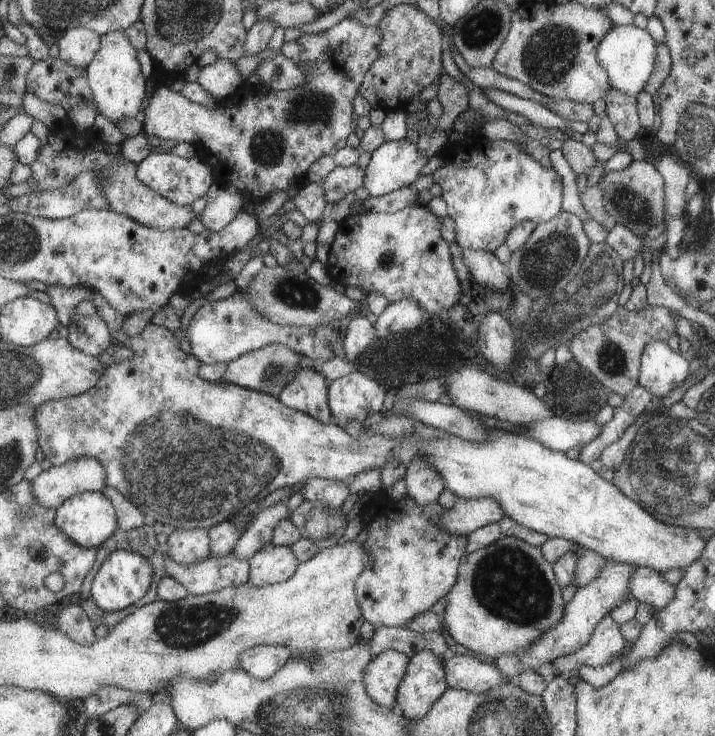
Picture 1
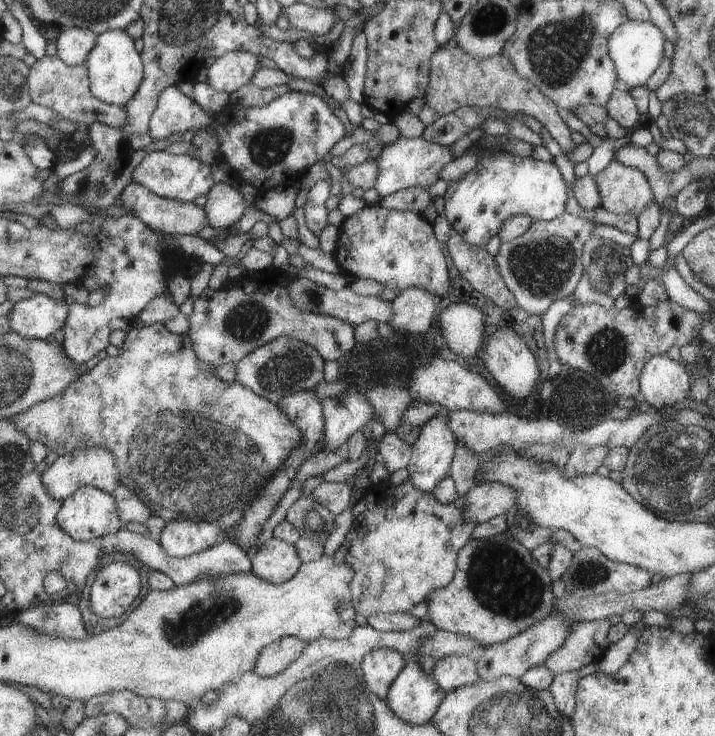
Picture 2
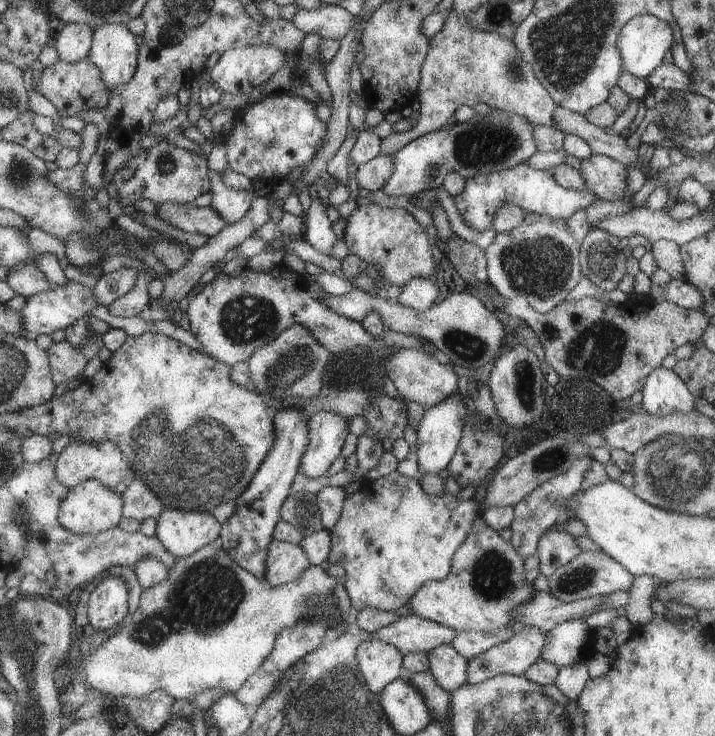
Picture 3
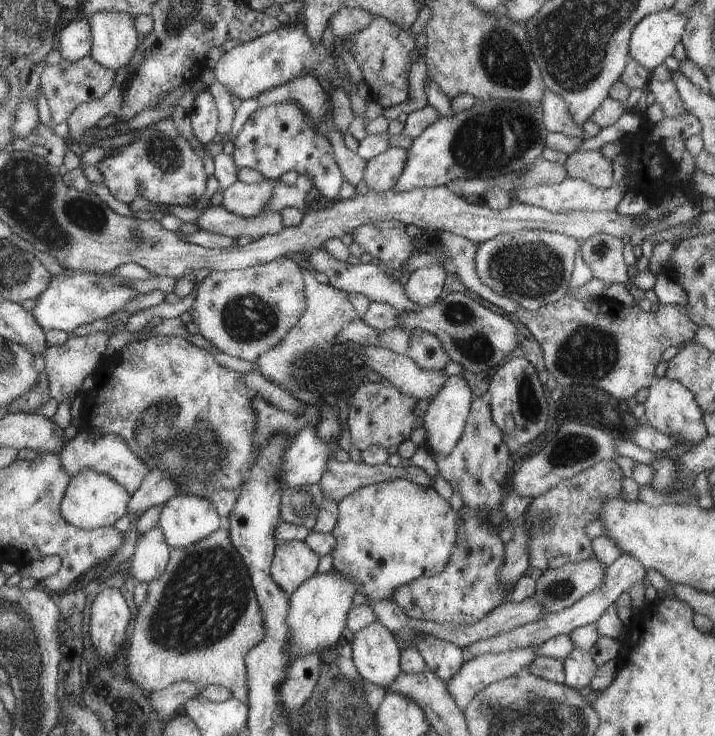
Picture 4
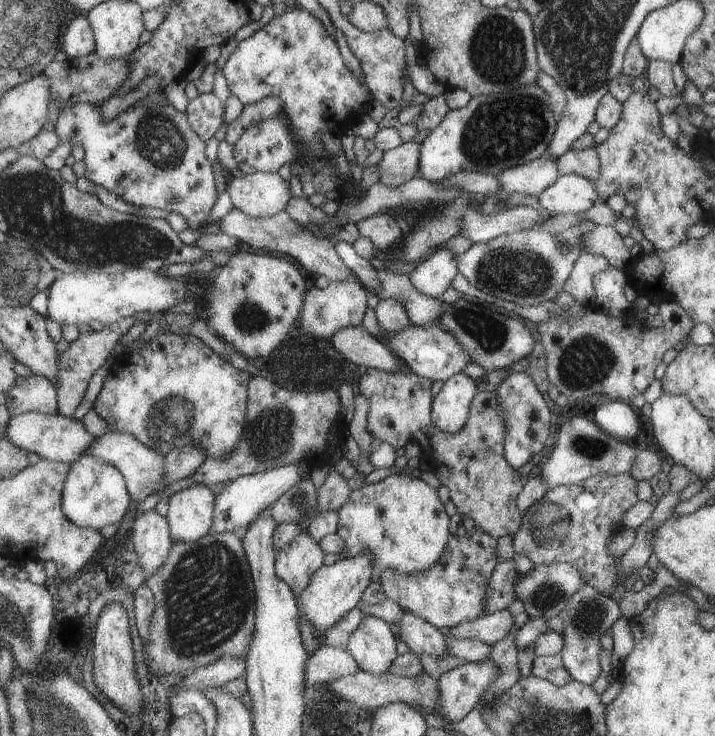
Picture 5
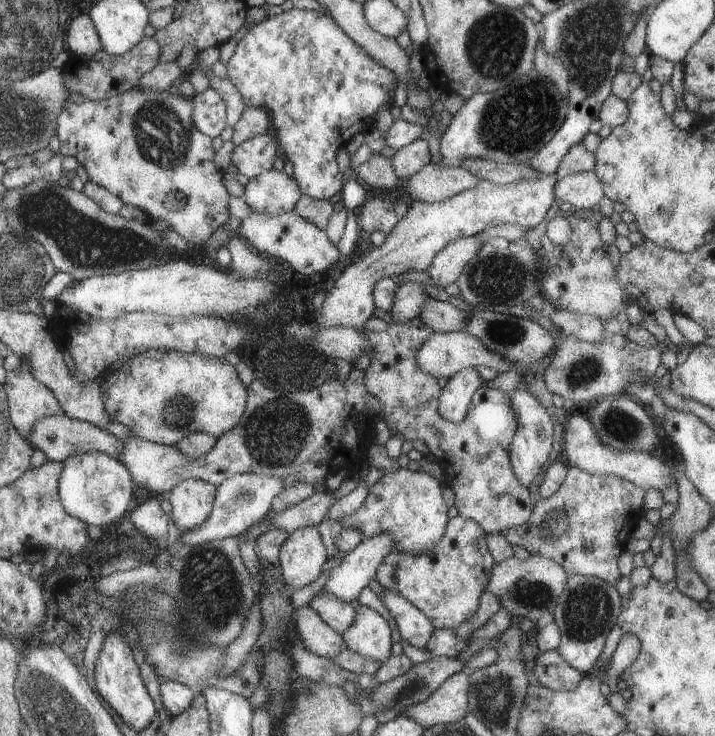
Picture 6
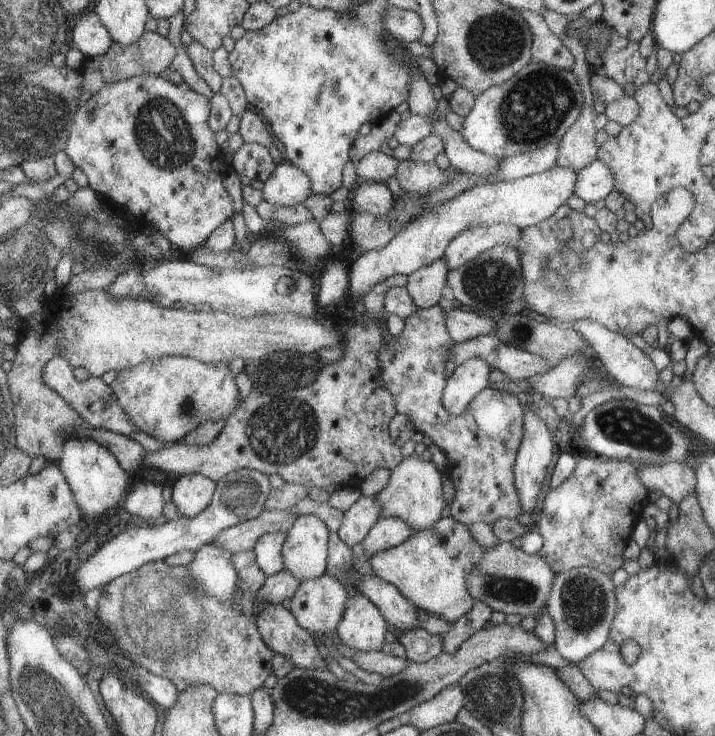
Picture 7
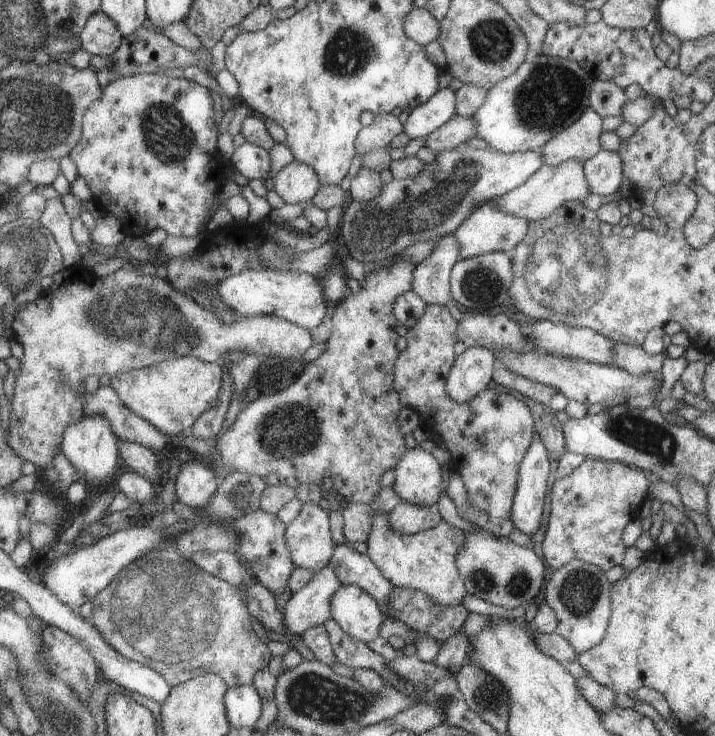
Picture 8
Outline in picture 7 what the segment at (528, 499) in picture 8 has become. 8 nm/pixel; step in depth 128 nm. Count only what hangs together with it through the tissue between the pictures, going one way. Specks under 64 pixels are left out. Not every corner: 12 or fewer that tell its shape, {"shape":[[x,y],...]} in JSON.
{"shape":[[523,409],[523,436],[512,466],[523,512],[531,524],[547,466],[551,434],[533,410]]}

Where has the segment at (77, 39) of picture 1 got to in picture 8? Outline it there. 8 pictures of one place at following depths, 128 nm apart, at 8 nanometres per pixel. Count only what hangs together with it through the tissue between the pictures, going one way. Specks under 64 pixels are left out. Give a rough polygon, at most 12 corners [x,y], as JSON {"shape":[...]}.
{"shape":[[101,11],[77,37],[88,55],[113,54],[122,40]]}

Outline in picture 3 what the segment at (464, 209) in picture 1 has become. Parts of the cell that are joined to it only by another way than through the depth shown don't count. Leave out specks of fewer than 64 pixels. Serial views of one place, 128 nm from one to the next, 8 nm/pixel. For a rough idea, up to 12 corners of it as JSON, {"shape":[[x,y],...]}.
{"shape":[[524,162],[467,178],[453,197],[465,225],[490,227],[510,202],[566,220],[596,199]]}

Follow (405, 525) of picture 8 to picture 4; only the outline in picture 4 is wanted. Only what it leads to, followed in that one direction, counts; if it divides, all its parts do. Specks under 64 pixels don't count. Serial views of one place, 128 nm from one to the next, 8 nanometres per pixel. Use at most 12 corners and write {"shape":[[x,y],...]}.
{"shape":[[333,568],[291,593],[287,654],[334,648],[354,579]]}

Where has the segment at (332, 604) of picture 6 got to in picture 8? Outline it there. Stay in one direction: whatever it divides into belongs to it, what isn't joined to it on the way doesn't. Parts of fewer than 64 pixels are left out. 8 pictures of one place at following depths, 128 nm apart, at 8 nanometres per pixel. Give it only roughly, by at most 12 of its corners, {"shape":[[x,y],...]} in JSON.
{"shape":[[330,563],[287,597],[285,630],[300,635],[331,616],[341,586]]}

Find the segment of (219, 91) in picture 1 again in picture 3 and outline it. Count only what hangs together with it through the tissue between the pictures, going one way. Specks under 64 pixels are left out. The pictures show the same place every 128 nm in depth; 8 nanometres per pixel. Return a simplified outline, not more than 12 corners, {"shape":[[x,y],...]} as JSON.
{"shape":[[271,44],[228,49],[209,78],[224,93],[261,88],[283,64]]}

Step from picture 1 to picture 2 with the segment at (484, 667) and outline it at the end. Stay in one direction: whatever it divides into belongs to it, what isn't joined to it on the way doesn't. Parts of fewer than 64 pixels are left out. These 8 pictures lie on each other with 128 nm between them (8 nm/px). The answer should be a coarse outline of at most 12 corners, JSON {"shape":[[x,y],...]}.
{"shape":[[447,655],[430,675],[451,692],[481,680],[474,656]]}

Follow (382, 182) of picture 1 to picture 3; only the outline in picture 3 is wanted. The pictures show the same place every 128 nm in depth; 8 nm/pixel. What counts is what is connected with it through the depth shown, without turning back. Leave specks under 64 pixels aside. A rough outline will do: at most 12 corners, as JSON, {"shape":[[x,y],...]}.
{"shape":[[475,114],[392,155],[384,195],[437,189],[526,162],[532,127]]}

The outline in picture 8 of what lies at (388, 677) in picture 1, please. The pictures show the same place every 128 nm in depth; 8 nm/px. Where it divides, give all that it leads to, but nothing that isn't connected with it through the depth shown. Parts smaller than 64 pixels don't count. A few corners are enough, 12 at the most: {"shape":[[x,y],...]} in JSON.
{"shape":[[355,584],[331,596],[337,626],[363,644],[375,640],[383,614]]}

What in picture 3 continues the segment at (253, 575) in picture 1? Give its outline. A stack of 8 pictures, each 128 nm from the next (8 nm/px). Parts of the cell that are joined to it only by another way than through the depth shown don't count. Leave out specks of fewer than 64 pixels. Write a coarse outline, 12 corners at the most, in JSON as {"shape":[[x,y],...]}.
{"shape":[[273,539],[263,577],[275,587],[309,566],[298,544]]}

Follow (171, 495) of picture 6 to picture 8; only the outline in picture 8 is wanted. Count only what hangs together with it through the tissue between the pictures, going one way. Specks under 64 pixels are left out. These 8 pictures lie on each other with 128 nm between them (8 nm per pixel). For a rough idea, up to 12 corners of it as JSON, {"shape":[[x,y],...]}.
{"shape":[[205,461],[179,466],[177,502],[203,508],[220,481]]}

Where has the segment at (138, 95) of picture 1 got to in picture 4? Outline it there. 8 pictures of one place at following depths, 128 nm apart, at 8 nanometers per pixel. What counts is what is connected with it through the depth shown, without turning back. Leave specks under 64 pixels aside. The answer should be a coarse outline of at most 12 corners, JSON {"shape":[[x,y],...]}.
{"shape":[[115,10],[87,16],[88,54],[123,70],[137,46],[134,18]]}

